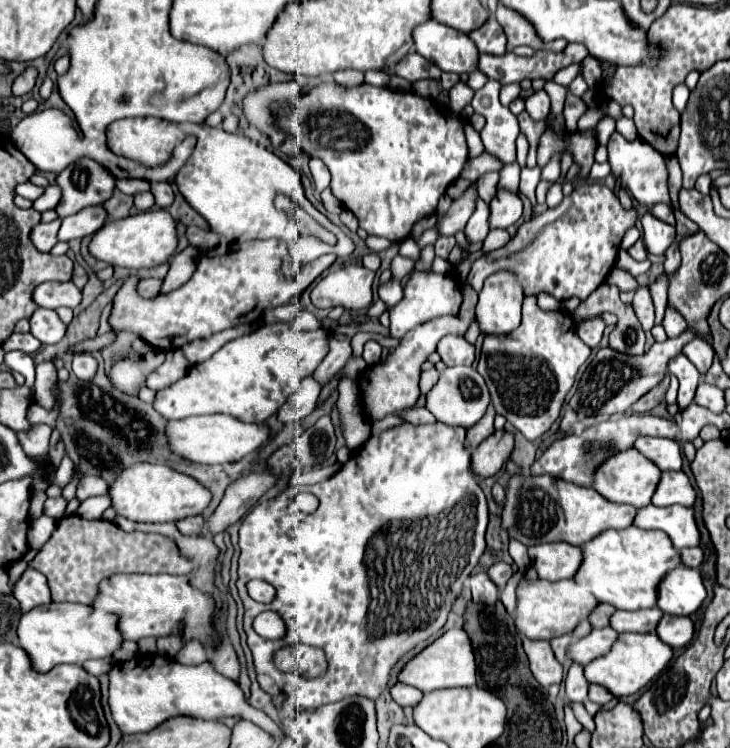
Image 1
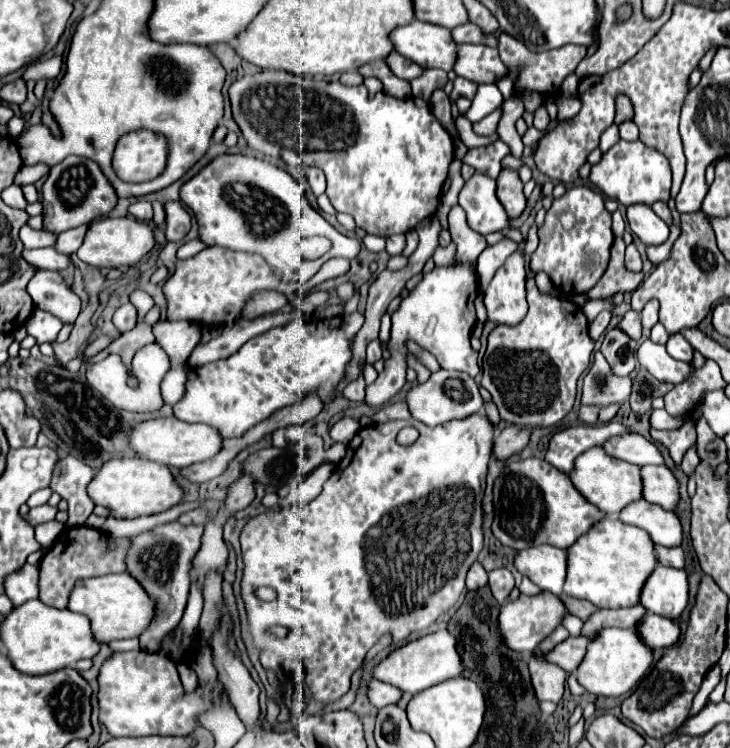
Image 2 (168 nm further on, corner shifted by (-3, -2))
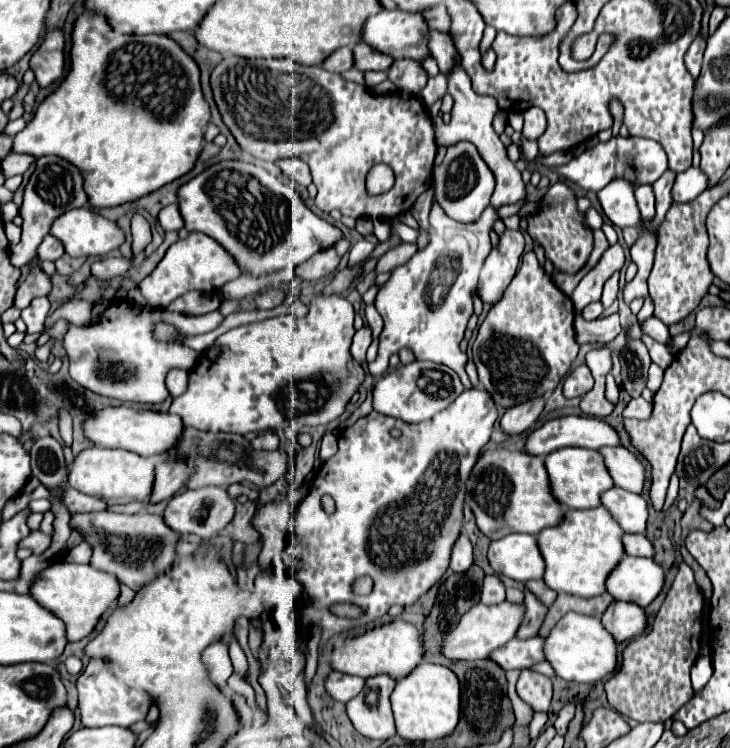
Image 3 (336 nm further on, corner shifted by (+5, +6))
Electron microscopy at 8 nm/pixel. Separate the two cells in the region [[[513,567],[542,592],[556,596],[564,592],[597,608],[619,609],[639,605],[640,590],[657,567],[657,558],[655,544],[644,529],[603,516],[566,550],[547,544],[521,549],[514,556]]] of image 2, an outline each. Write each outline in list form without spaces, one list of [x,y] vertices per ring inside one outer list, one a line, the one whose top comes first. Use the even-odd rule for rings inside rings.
[[[605,517],[592,524],[589,531],[578,538],[571,547],[566,549],[567,568],[563,592],[575,599],[593,603],[597,608],[619,609],[639,605],[640,590],[644,587],[651,571],[657,567],[655,544],[649,539],[648,533],[638,526],[628,525],[620,519]]]
[[[544,544],[516,552],[513,567],[538,585],[542,592],[560,596],[565,582],[566,561],[565,549]]]

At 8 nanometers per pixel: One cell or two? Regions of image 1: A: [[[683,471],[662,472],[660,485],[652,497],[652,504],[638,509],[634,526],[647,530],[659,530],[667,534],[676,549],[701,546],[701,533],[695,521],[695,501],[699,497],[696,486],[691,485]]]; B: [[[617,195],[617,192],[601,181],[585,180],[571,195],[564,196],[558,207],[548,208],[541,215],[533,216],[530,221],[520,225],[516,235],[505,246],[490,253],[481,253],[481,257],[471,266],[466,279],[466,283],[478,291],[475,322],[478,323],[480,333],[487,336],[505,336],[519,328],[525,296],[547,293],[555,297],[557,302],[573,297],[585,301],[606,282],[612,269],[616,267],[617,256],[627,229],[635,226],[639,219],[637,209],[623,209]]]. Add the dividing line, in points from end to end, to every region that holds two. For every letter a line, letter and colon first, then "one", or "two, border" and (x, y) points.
A: two, border (652, 504), (665, 506), (677, 503), (692, 507)
B: two, border (478, 292), (483, 282), (493, 272), (507, 271), (521, 285), (526, 295)

